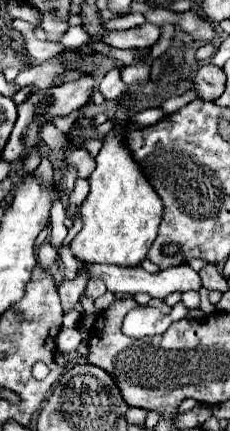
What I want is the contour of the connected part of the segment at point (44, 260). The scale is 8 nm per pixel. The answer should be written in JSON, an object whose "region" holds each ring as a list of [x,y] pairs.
{"region":[[[48,243],[38,249],[38,265],[40,265],[44,271],[50,269],[50,265],[56,261],[56,257],[58,257],[56,249],[54,249],[52,245],[48,245]]]}

